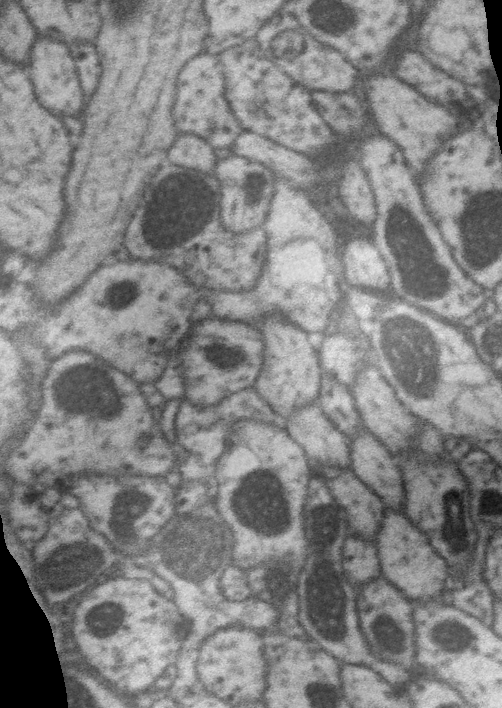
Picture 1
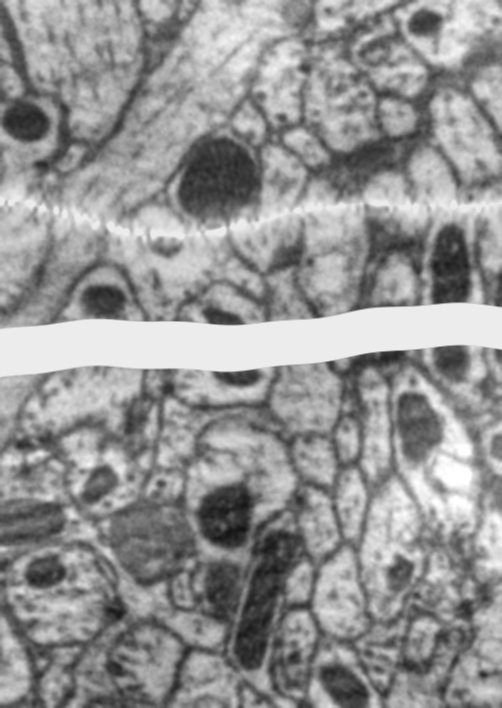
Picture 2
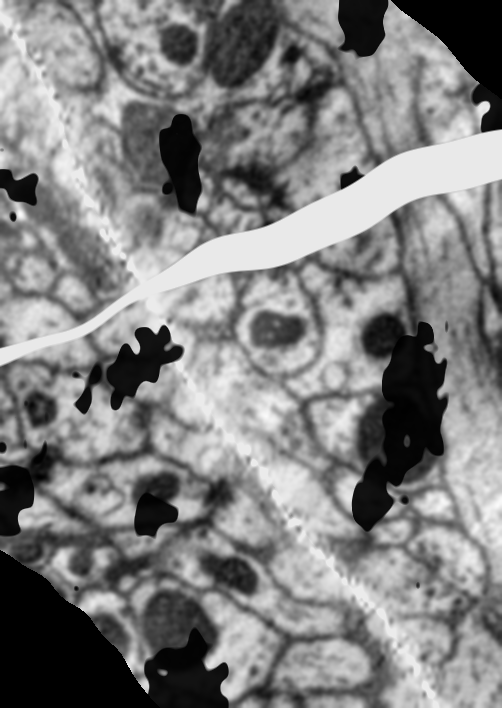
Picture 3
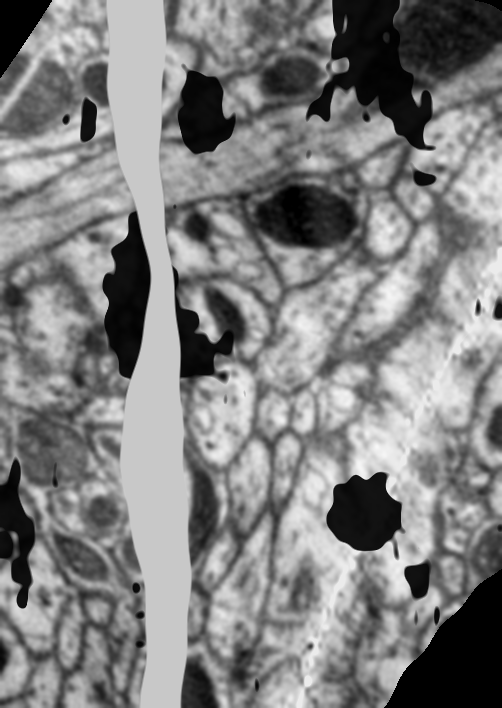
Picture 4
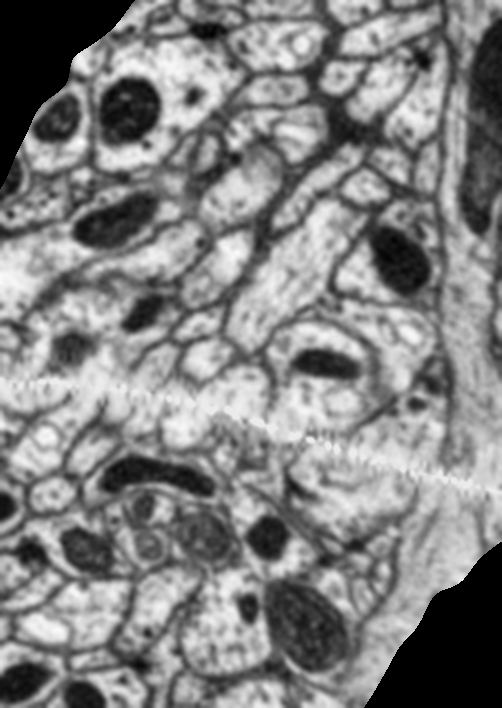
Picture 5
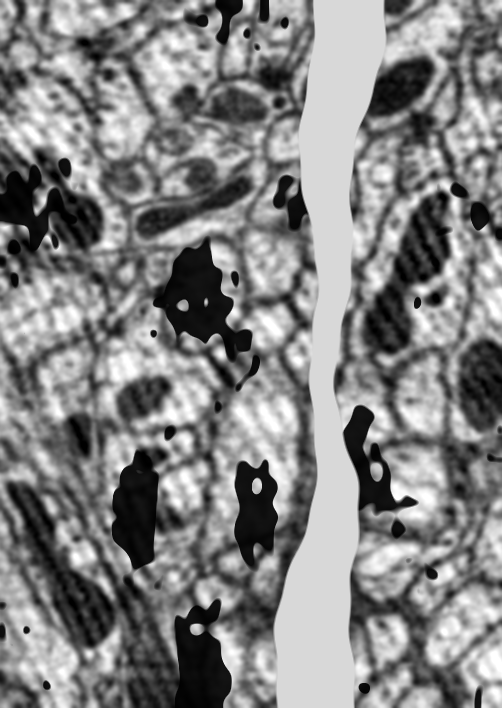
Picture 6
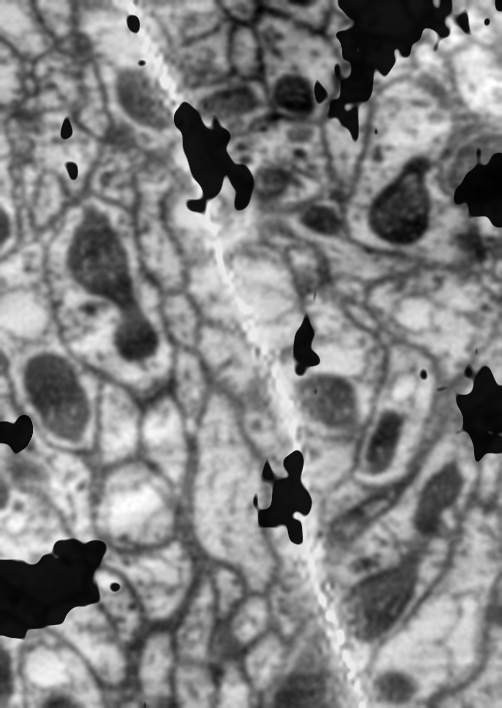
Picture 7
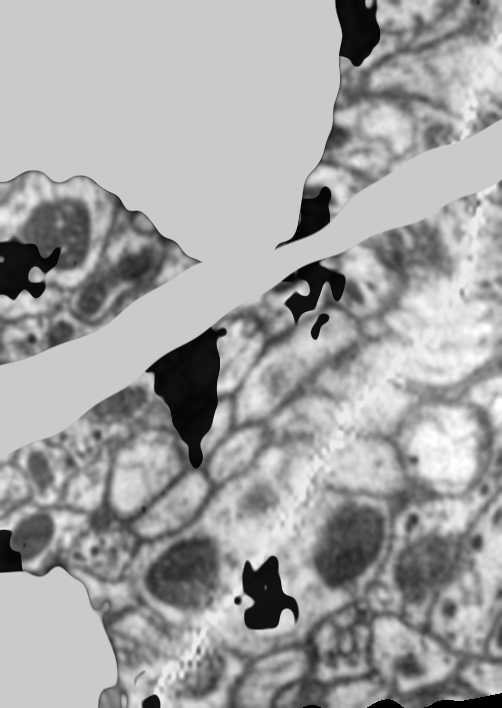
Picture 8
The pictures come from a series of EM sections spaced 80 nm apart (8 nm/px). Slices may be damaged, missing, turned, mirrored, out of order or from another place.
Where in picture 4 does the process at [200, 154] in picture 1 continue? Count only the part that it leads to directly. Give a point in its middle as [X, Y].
[378, 172]

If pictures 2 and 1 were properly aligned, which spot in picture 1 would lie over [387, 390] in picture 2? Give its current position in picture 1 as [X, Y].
[362, 322]

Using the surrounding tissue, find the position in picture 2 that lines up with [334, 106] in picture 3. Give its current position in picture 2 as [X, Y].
[50, 411]

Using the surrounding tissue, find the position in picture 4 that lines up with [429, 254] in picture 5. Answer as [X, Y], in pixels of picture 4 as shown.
[310, 184]

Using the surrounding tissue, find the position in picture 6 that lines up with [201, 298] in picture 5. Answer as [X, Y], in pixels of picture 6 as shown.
[351, 361]

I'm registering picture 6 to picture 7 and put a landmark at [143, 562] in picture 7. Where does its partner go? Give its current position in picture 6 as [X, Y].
[401, 556]

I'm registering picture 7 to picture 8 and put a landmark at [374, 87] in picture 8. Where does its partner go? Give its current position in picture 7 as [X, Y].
[474, 544]

